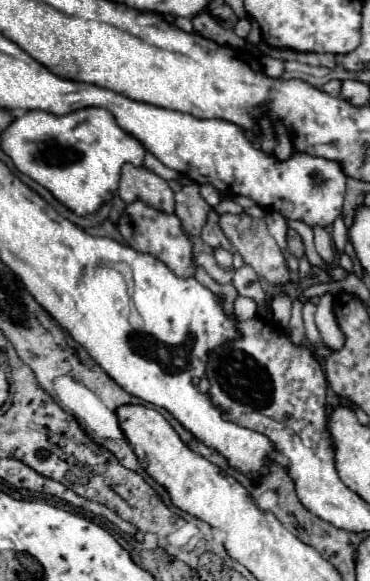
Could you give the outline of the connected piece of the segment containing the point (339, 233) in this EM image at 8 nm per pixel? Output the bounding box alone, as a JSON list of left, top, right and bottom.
[332,217,348,253]

